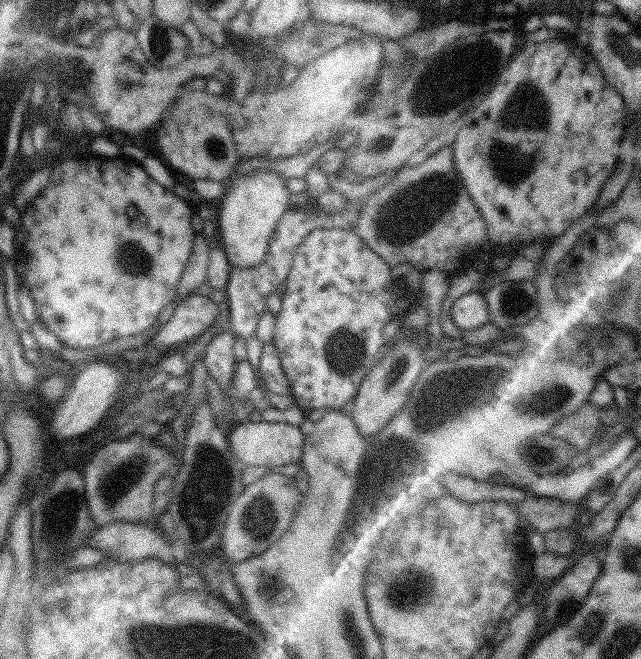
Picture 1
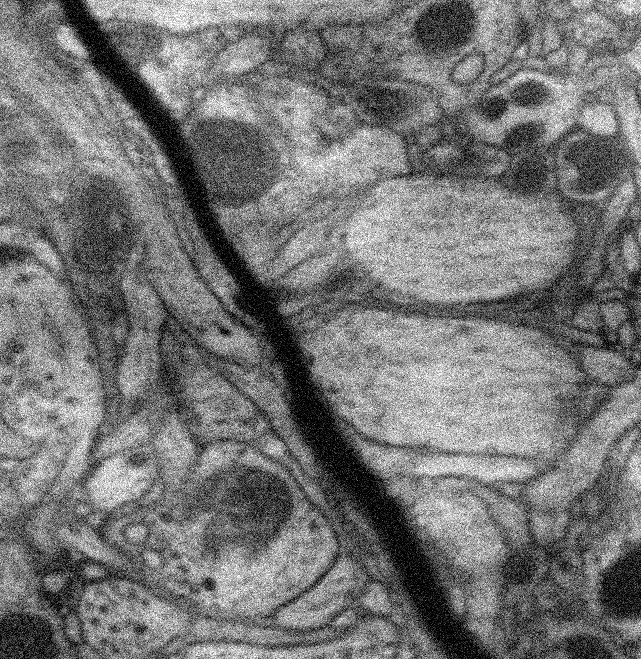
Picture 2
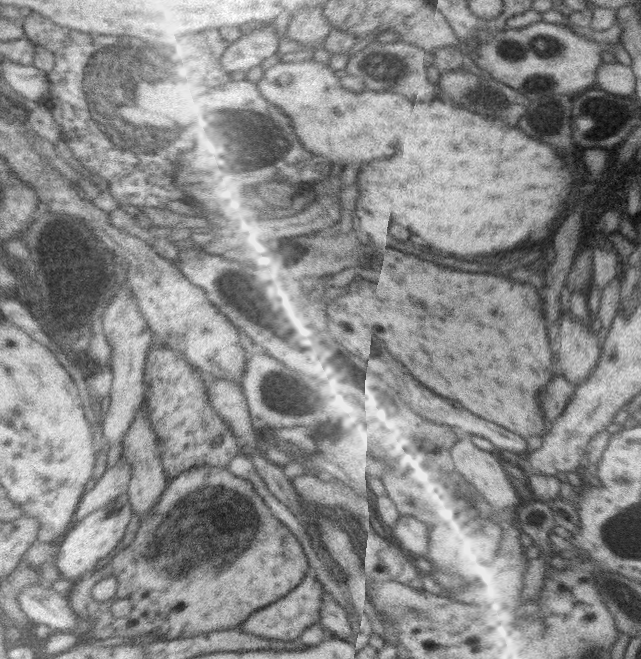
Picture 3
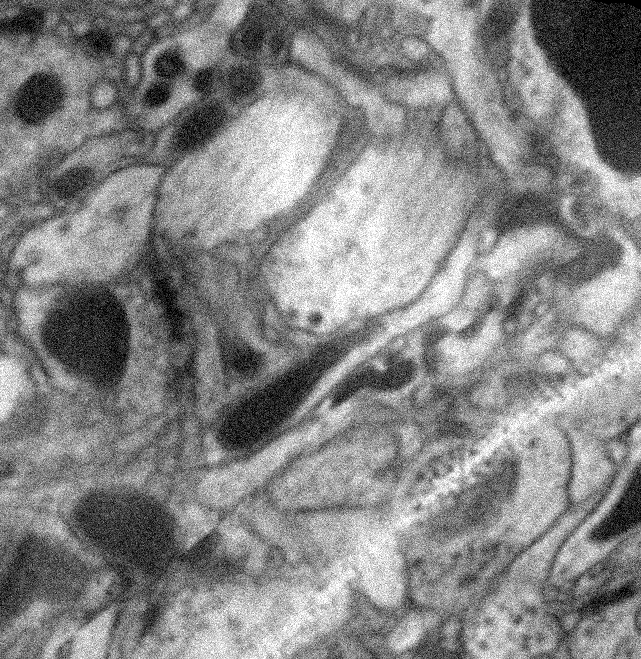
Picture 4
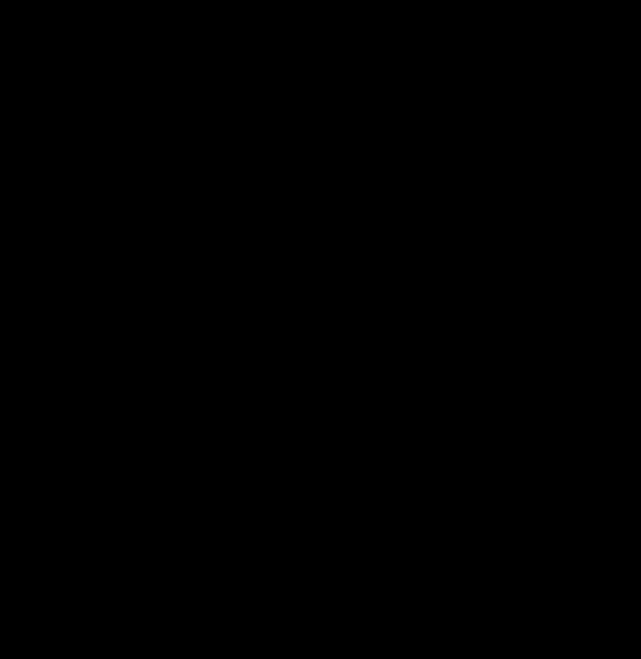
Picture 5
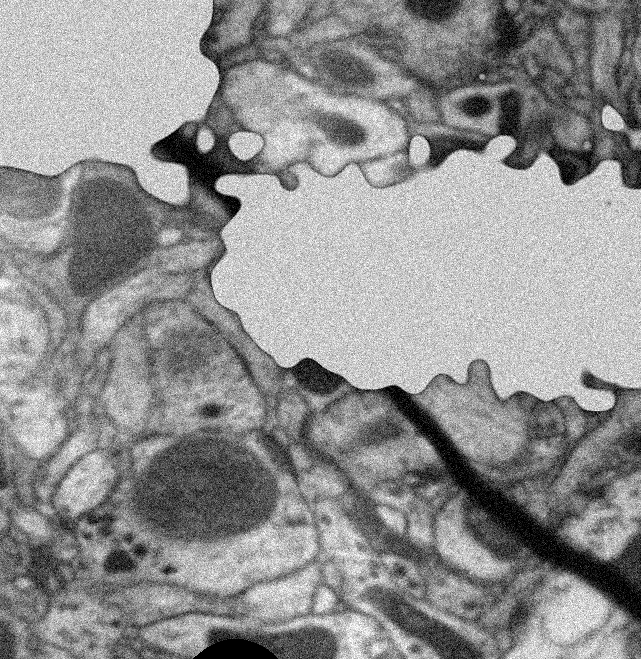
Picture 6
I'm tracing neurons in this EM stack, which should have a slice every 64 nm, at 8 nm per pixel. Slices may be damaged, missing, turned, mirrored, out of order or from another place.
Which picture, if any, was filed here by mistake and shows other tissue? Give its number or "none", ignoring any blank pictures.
1

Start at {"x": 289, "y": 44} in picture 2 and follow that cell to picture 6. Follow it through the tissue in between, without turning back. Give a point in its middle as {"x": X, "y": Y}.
{"x": 293, "y": 0}

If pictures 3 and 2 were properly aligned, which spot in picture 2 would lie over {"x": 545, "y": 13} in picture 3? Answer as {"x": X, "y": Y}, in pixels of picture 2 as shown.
{"x": 523, "y": 59}

